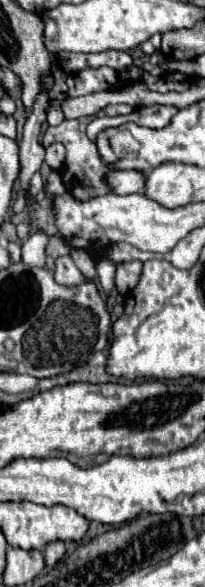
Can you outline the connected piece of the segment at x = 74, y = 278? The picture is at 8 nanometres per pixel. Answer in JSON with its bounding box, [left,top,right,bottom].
[55,256,87,286]

